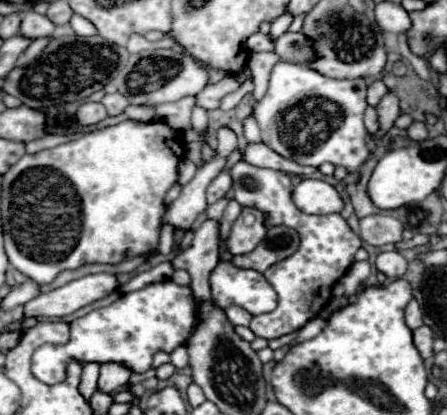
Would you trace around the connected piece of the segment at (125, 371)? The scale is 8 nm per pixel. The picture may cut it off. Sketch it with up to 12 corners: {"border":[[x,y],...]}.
{"border":[[119,362],[101,364],[99,390],[113,394],[127,386],[131,368]]}

